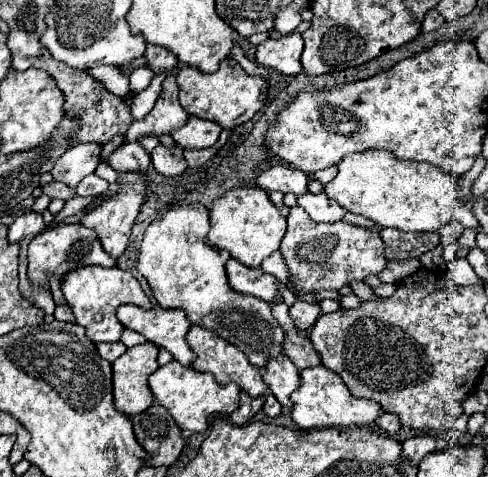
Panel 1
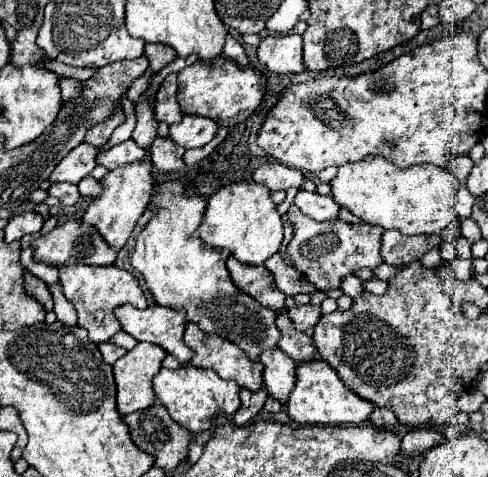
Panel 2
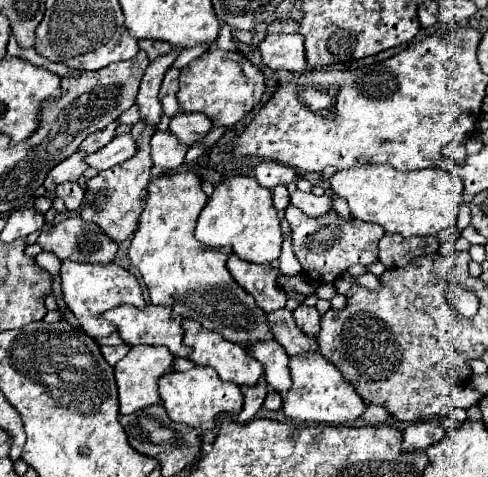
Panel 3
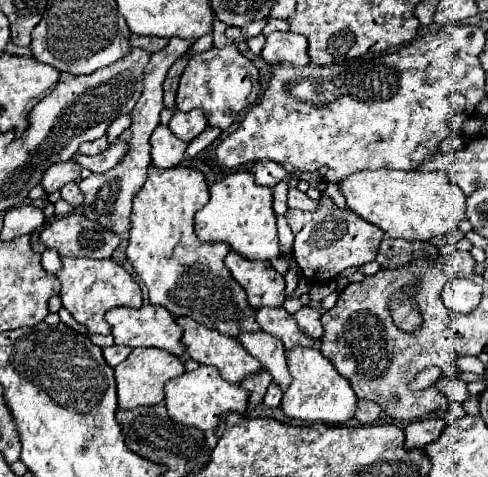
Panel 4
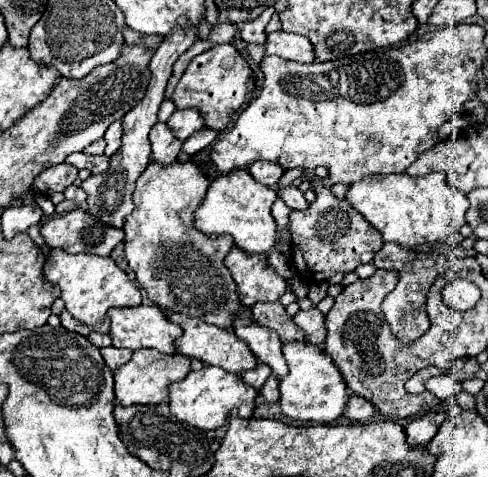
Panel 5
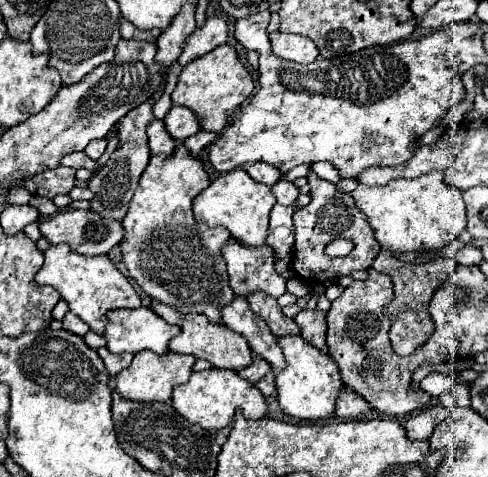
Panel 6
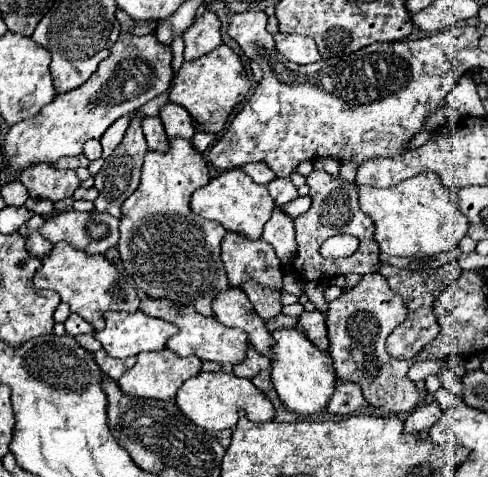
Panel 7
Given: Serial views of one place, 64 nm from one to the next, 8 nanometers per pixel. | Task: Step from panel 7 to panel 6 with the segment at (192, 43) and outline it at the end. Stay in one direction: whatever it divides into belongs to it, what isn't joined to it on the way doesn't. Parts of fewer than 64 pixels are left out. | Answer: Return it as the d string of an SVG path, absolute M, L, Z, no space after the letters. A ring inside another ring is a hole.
M210 16L202 26L198 26L196 32L192 32L192 36L188 36L188 44L184 44L184 52L180 54L178 62L186 66L194 58L214 50L216 46L226 44L226 38L228 38L228 24L218 16Z

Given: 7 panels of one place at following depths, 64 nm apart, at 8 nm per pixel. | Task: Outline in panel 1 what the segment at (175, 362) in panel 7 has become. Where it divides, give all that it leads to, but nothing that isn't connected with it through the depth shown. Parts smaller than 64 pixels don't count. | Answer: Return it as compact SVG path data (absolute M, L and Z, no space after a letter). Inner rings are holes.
M152 342L128 348L114 364L114 404L122 414L138 414L152 406L148 376L158 370L158 346Z

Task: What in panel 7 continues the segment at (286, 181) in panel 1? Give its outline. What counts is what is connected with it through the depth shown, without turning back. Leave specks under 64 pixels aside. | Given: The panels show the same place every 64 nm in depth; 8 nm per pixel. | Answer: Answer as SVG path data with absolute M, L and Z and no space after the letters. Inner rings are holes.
M250 162L250 164L244 164L242 168L256 184L268 184L270 180L276 178L276 174L264 164L264 162Z

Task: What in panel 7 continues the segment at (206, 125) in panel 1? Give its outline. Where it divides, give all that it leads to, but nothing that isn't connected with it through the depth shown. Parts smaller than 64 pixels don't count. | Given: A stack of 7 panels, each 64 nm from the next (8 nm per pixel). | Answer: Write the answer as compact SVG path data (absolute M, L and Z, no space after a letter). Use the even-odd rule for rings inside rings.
M164 104L160 108L160 118L162 118L162 124L164 124L164 130L170 138L174 136L182 136L182 138L192 138L192 134L196 132L194 124L192 124L192 118L188 114L186 108L180 108L178 104Z

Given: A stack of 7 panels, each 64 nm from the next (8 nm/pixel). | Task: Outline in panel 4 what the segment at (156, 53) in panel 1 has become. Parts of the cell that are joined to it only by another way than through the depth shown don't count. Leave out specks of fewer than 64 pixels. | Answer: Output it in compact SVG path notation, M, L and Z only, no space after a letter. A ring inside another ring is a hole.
M130 34L128 44L132 44L134 48L144 48L144 50L148 50L148 52L158 52L158 50L162 50L162 48L168 44L168 40L164 40L164 38L154 38L154 36L132 36L132 34Z

